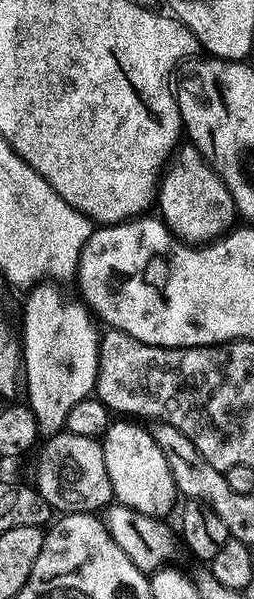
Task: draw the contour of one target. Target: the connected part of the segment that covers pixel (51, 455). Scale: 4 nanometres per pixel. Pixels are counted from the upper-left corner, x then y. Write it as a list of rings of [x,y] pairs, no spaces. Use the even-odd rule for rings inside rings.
[[[67,431],[51,434],[39,446],[36,457],[35,489],[50,503],[53,511],[96,513],[107,510],[113,500],[110,475],[106,471],[103,444],[95,437],[74,435]],[[44,445],[44,446],[43,446]],[[40,453],[40,454],[39,454]]]

